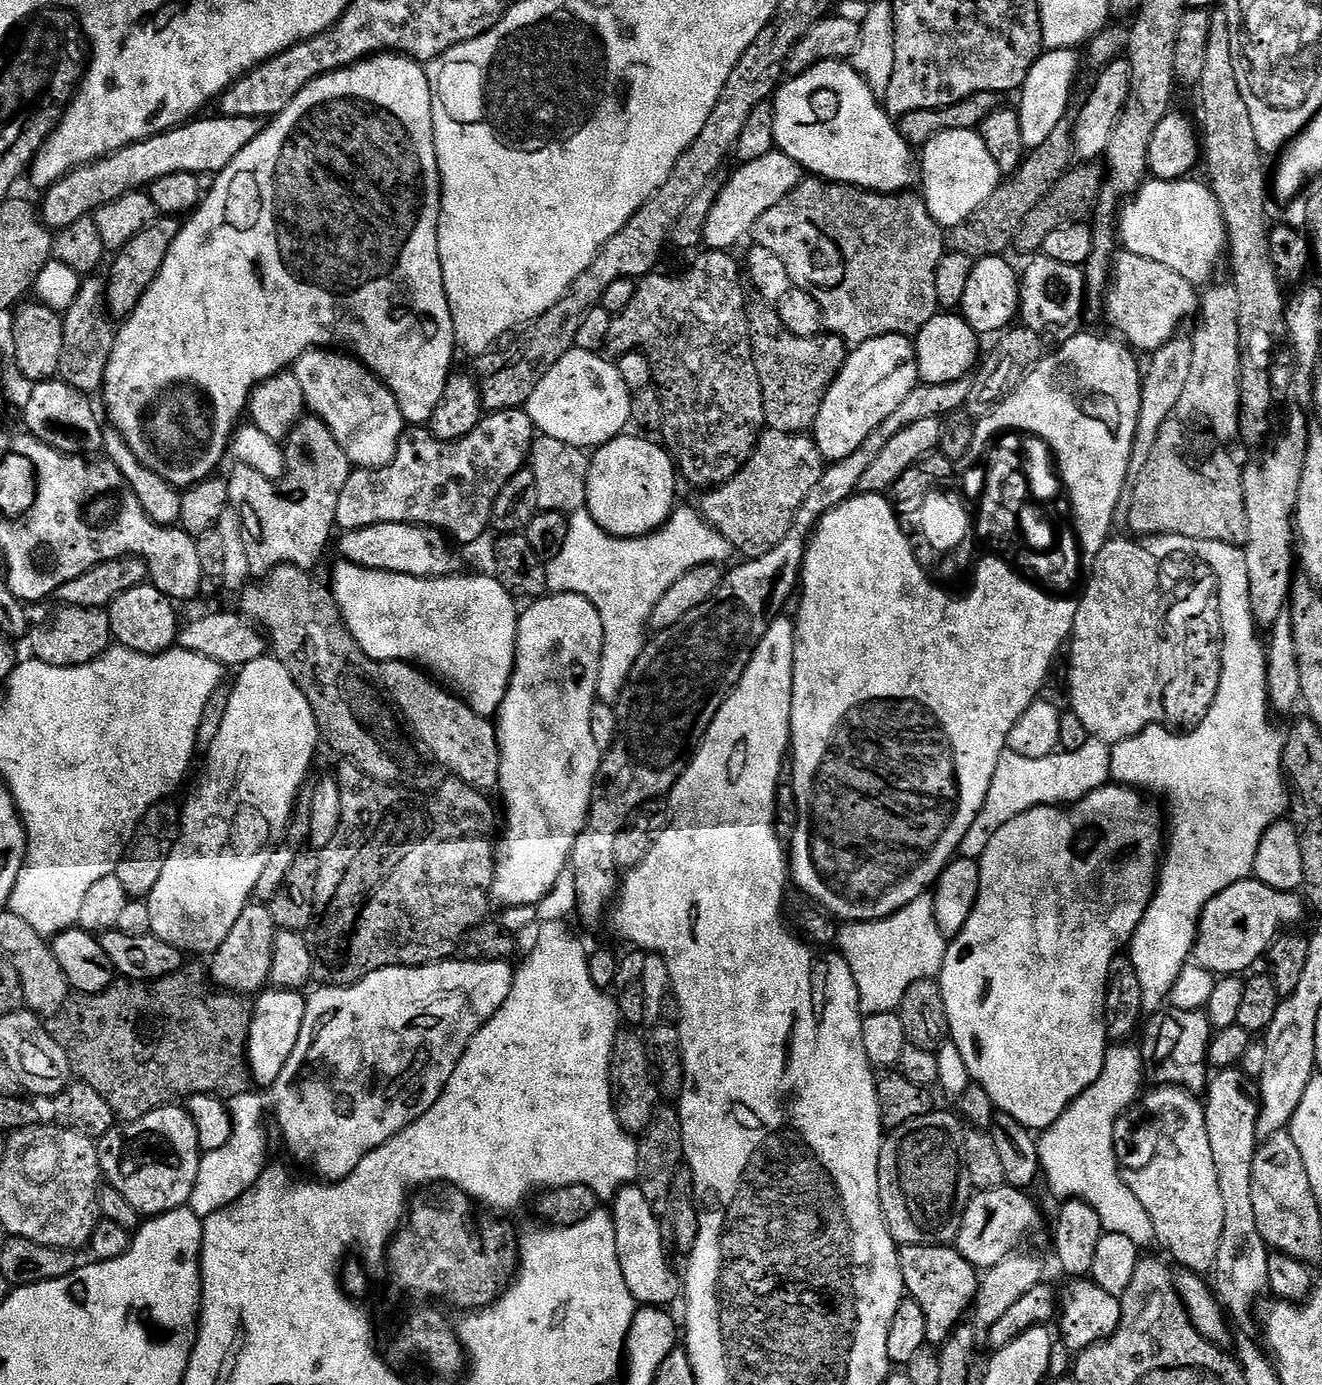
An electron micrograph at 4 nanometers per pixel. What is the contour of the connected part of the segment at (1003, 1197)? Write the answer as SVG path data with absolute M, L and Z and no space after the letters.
M1005 1186L991 1188L985 1192L977 1191L968 1201L968 1209L960 1233L955 1238L954 1247L977 1270L987 1270L1013 1255L1016 1248L1040 1224L1040 1212L1027 1191Z

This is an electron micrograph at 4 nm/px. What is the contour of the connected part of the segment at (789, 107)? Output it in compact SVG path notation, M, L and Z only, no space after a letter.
M822 60L810 70L785 79L780 87L776 89L772 109L774 110L774 138L776 139L776 148L787 154L790 158L794 158L794 162L798 162L805 173L822 180L831 180L834 184L853 184L855 188L867 188L870 192L902 192L913 187L913 149L904 141L899 127L894 123L893 117L888 115L887 111L882 107L881 101L872 93L868 83L864 81L863 76L856 71L851 63L844 60Z

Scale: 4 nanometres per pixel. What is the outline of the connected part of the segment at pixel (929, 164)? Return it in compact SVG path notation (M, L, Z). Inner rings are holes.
M946 130L945 132L939 132L934 138L930 138L930 142L926 142L922 149L922 155L924 157L919 157L918 160L918 168L924 171L924 189L922 189L922 195L924 201L926 202L926 206L930 210L930 214L940 223L940 227L949 230L960 223L962 223L966 219L970 219L979 208L983 207L986 202L986 198L990 198L990 194L994 194L994 190L998 185L1002 182L1002 173L1000 167L998 166L998 162L994 162L994 154L990 154L990 150L986 150L986 142L983 138L980 137L979 131L976 130Z

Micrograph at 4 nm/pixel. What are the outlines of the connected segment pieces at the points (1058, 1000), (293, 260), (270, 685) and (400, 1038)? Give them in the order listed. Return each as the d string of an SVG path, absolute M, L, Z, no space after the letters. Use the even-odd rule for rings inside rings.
M1109 782L1103 788L1094 790L1086 798L1082 798L1076 804L1071 806L1053 806L1051 808L1035 808L1026 814L1022 814L1018 818L1014 818L1014 822L1006 822L1006 826L1002 826L1002 830L998 830L990 838L990 842L986 846L986 850L979 858L980 866L980 893L978 894L978 902L974 906L974 910L970 914L970 918L966 922L966 926L956 936L951 937L950 943L947 945L944 954L944 965L938 977L938 983L942 990L942 998L946 1002L946 1014L948 1015L948 1031L950 1033L951 1043L956 1044L962 1052L962 1057L969 1070L971 1079L980 1087L986 1090L986 1094L990 1094L990 1098L994 1102L994 1106L1003 1115L1014 1118L1018 1122L1022 1122L1022 1126L1033 1130L1043 1130L1049 1128L1054 1122L1058 1122L1058 1118L1064 1111L1069 1108L1080 1095L1082 1095L1091 1084L1098 1078L1098 1074L1102 1074L1102 1066L1104 1059L1110 1047L1108 1038L1108 1023L1106 1022L1106 994L1108 993L1108 980L1112 976L1112 964L1116 961L1117 956L1121 955L1120 948L1129 943L1134 933L1138 930L1138 926L1142 922L1142 918L1146 914L1146 910L1152 901L1152 895L1156 892L1158 883L1158 869L1162 864L1162 857L1166 852L1166 816L1163 811L1160 812L1154 805L1148 804L1149 797L1141 794L1137 789L1127 787L1115 782Z
M381 54L379 56L370 56L358 64L351 64L349 68L343 68L337 72L320 76L317 80L311 80L302 90L302 94L298 94L298 98L294 98L294 102L290 102L290 106L286 106L286 110L282 110L279 116L275 117L266 127L263 127L258 134L258 138L254 138L254 142L250 142L250 146L246 146L246 150L242 150L242 154L238 154L238 158L234 158L234 162L230 162L230 166L222 169L211 183L212 182L212 189L210 189L209 192L207 189L206 195L201 199L200 207L183 221L178 238L170 246L168 256L164 260L162 270L156 275L154 282L148 287L146 294L138 302L136 309L132 311L132 315L121 323L124 325L119 325L116 333L116 345L112 347L110 362L106 366L106 374L104 375L102 397L104 396L104 404L108 407L109 418L116 423L117 430L124 435L123 443L136 453L137 458L139 458L147 468L157 472L157 474L162 477L166 483L172 485L173 488L177 490L187 490L191 488L193 484L201 484L202 481L209 479L209 477L215 473L212 471L223 462L224 455L226 457L229 455L233 435L241 423L240 415L242 415L243 412L245 415L246 409L249 407L252 399L252 391L256 389L256 386L263 382L263 380L269 380L272 376L276 376L279 372L291 369L303 352L310 352L314 348L343 350L345 353L355 356L361 364L368 367L369 370L396 395L398 406L402 410L404 419L409 425L427 425L428 420L438 406L438 402L442 402L444 387L446 386L448 377L451 376L454 371L452 359L455 358L456 352L458 353L458 345L456 343L456 335L454 334L454 322L450 314L450 302L446 298L446 286L442 282L442 262L438 258L440 167L438 166L436 147L434 146L432 87L428 81L428 73L425 65L421 63L421 61L413 60L412 57L403 54Z
M265 654L254 662L244 665L239 669L236 684L231 685L230 706L226 706L226 718L222 718L222 726L218 729L218 738L206 750L208 761L204 764L204 777L200 780L200 785L196 788L196 793L185 803L180 817L180 837L178 842L170 850L166 858L166 866L162 866L162 874L158 878L158 883L154 890L146 898L146 903L150 906L150 926L151 935L162 938L162 942L170 942L170 946L179 948L185 953L205 952L211 954L217 952L226 942L230 930L234 930L234 922L242 914L242 910L253 899L258 878L262 878L262 870L266 870L266 862L270 862L270 854L275 850L284 832L291 822L296 799L300 796L300 789L305 787L308 771L313 771L314 761L317 759L317 744L319 742L319 726L316 725L314 710L310 706L308 699L302 694L302 690L294 682L292 675L286 670L286 666L280 660Z
M453 958L450 960L441 960L439 964L425 964L422 968L383 968L374 974L370 974L366 978L362 978L357 984L347 986L320 986L313 996L307 997L308 1009L306 1010L306 1018L302 1026L302 1034L298 1038L298 1046L294 1046L294 1054L290 1054L290 1062L286 1062L286 1070L282 1070L282 1074L278 1078L278 1082L274 1085L274 1093L276 1092L276 1116L280 1119L280 1128L284 1131L284 1140L288 1143L288 1148L301 1160L304 1164L309 1164L313 1168L315 1175L324 1182L335 1182L344 1180L358 1166L358 1162L362 1162L362 1158L366 1158L366 1154L370 1154L374 1150L378 1150L378 1146L382 1146L386 1142L390 1142L390 1138L394 1138L406 1126L410 1126L414 1122L418 1122L418 1118L422 1118L422 1114L426 1114L426 1110L430 1110L430 1106L434 1106L434 1102L438 1102L438 1098L442 1094L442 1090L446 1090L446 1082L450 1082L450 1074L454 1074L454 1070L458 1066L458 1062L462 1058L462 1054L466 1054L466 1050L470 1046L470 1042L474 1038L474 1034L478 1034L478 1030L482 1030L482 1026L486 1022L490 1022L490 1018L494 1018L494 1014L498 1014L498 1010L506 1002L506 998L510 998L510 990L514 979L514 968L511 963L502 960L489 960L487 962L473 962L467 958Z

